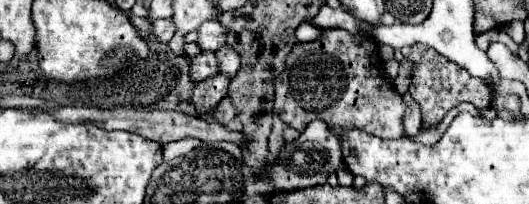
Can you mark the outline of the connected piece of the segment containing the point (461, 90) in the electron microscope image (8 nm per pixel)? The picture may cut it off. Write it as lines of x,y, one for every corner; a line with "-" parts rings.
416,45
412,49
412,53
408,55
408,59
414,63
414,73
412,73
412,81
410,81
410,95
422,107
422,127
424,129
438,125
444,119
444,115
462,101
472,103
478,109
490,107
492,87
482,79
474,79
466,69
460,69
456,63
452,63
450,59
444,59
440,53
432,51
428,47

